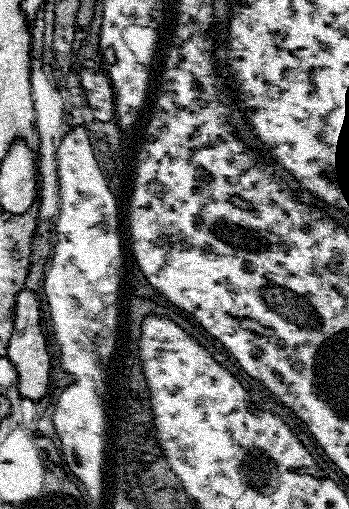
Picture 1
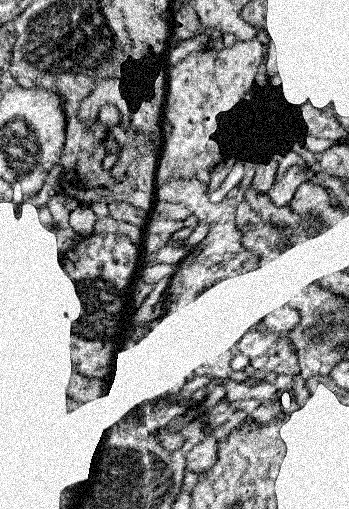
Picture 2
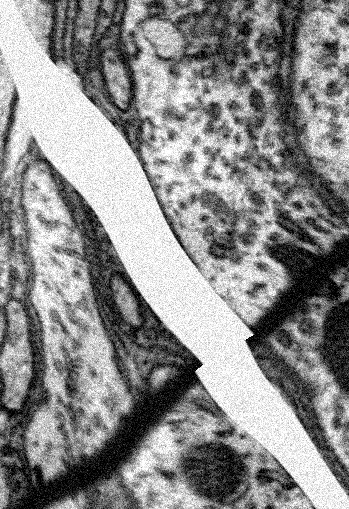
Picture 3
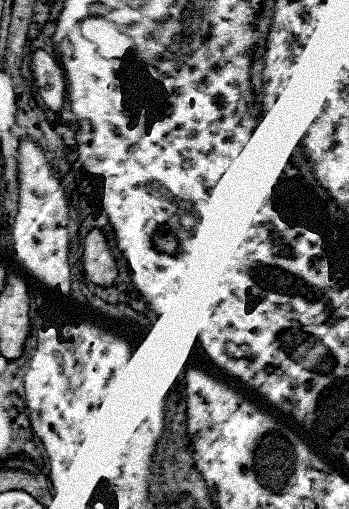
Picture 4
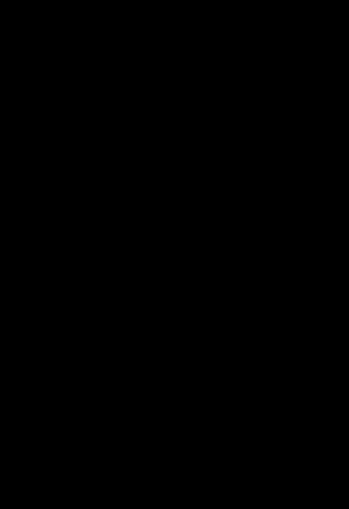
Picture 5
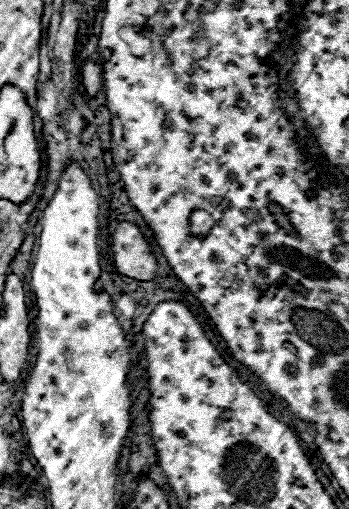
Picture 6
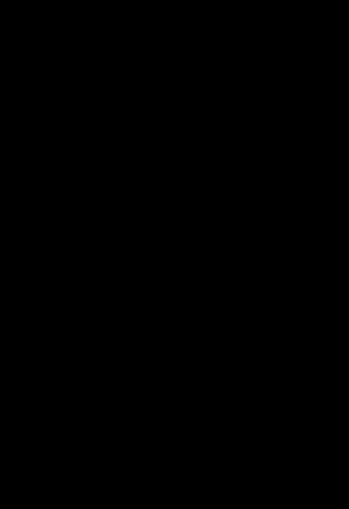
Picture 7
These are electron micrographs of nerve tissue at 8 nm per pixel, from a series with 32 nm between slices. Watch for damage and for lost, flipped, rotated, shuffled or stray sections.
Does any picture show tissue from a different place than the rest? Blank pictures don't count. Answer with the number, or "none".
2

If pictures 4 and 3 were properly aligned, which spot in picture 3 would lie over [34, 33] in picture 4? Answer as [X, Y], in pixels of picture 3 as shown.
[103, 35]

